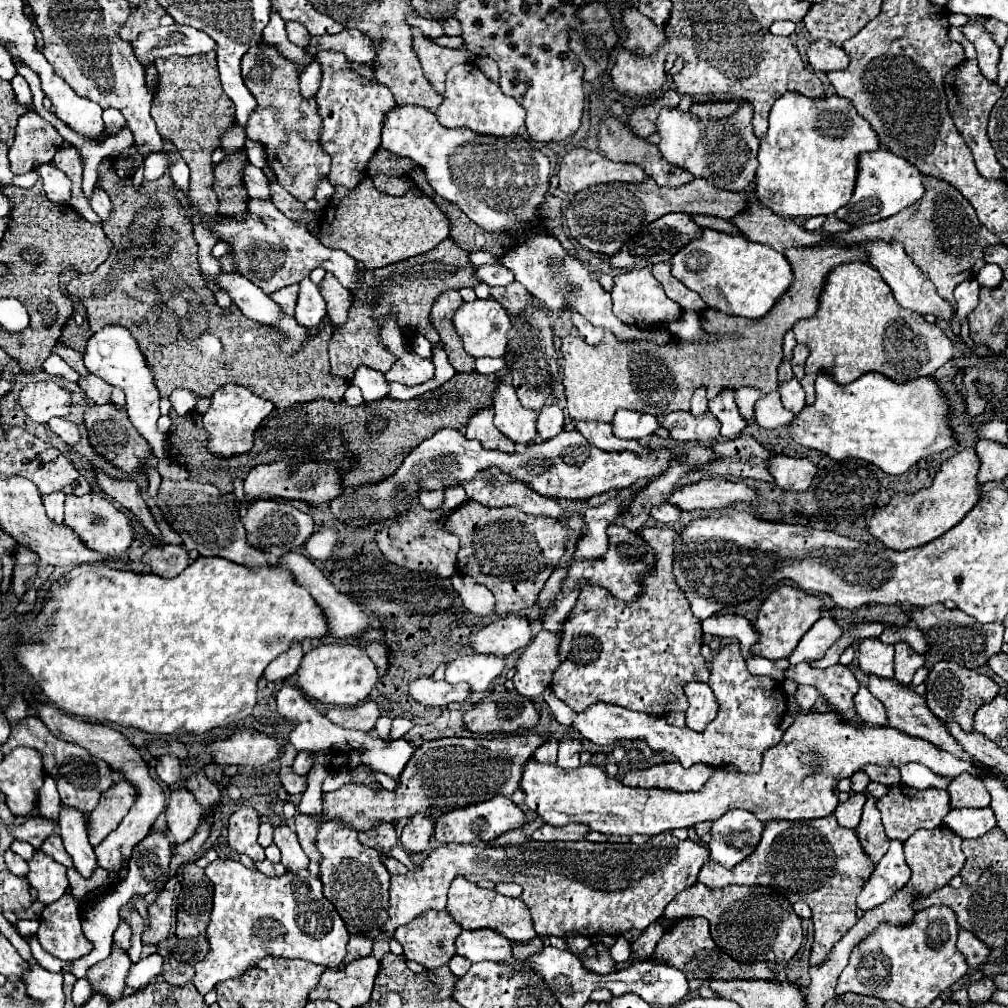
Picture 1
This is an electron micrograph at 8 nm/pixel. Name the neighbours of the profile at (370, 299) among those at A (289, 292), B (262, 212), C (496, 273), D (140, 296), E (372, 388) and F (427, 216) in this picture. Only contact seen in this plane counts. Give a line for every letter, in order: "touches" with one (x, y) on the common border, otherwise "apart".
A: apart
B: touches (364, 283)
C: touches (476, 275)
D: touches (329, 359)
E: touches (368, 366)
F: touches (408, 258)

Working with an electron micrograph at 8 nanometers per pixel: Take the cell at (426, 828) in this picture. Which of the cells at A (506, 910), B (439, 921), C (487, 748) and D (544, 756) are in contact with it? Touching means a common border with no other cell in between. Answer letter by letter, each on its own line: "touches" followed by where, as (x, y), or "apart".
A: apart
B: apart
C: touches (423, 815)
D: apart

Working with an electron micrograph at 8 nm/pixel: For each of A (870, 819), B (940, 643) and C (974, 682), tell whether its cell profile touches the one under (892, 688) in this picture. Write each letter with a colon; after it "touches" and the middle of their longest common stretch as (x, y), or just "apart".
A: apart
B: apart
C: touches (932, 711)

